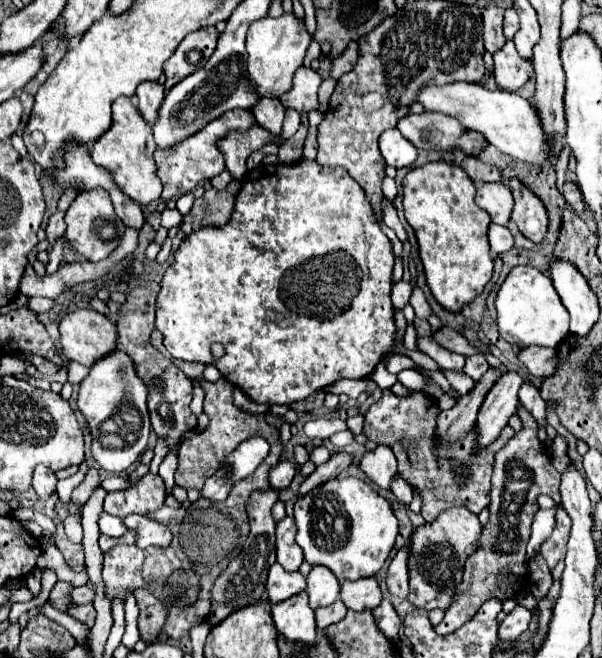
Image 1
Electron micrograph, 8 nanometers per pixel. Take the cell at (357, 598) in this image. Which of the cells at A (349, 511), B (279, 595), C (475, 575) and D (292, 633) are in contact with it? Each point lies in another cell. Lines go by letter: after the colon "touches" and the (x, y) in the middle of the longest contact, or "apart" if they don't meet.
A: touches (351, 580)
B: apart
C: apart
D: apart

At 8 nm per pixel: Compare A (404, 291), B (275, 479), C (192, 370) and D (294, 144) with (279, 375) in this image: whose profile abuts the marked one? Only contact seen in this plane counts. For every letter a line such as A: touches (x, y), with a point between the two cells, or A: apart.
A: touches (390, 296)
B: apart
C: touches (188, 361)
D: touches (290, 162)

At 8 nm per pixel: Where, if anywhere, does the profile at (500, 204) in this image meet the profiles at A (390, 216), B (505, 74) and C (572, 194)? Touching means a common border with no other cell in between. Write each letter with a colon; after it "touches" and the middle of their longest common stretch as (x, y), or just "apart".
A: apart
B: apart
C: apart

